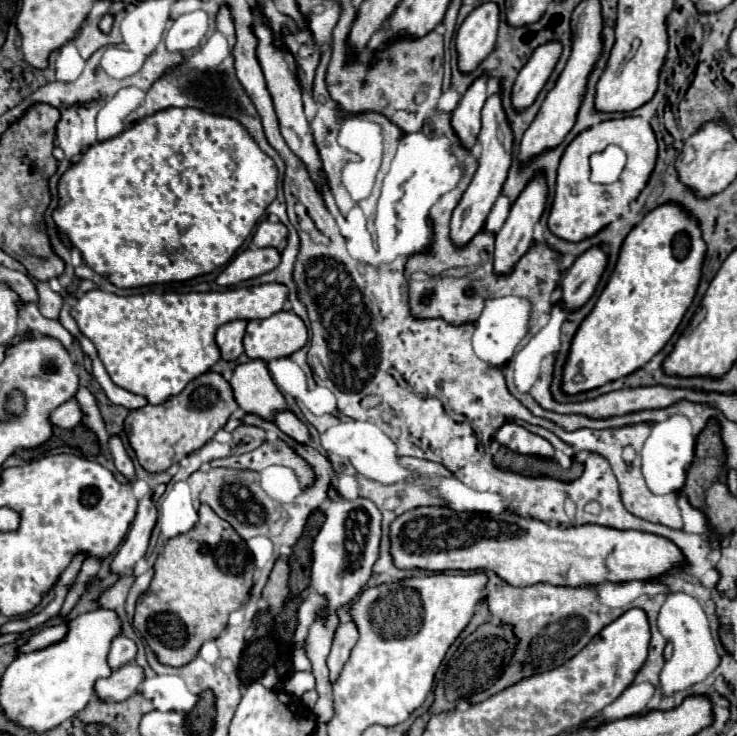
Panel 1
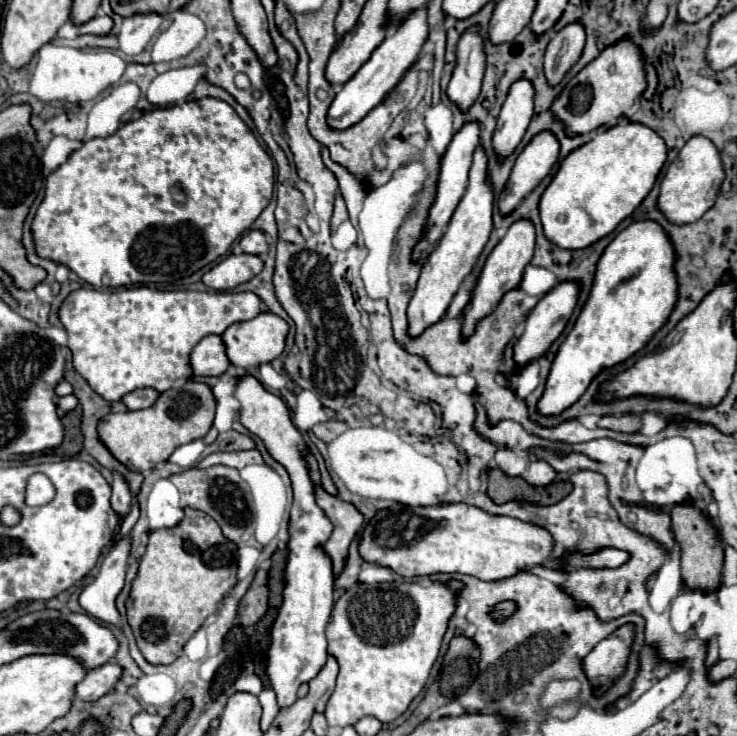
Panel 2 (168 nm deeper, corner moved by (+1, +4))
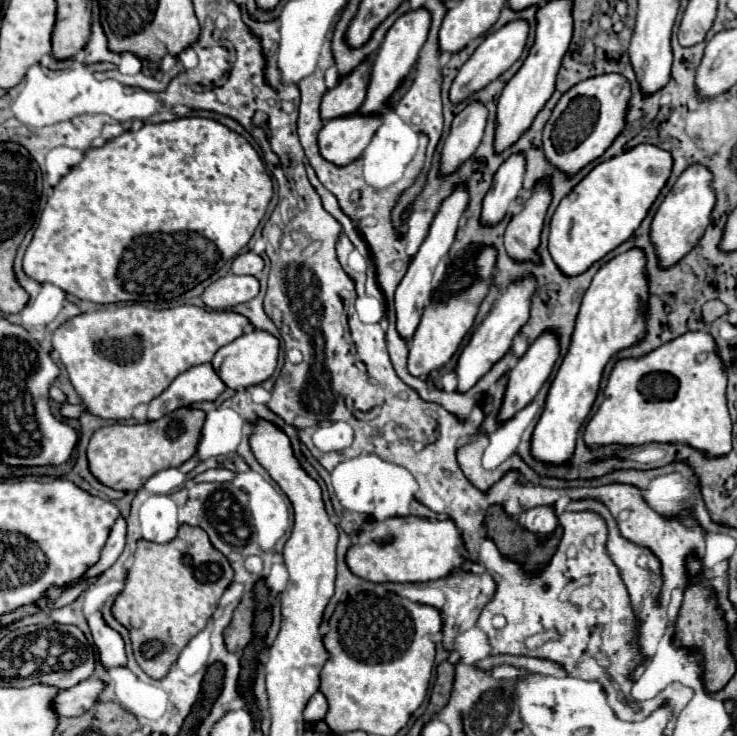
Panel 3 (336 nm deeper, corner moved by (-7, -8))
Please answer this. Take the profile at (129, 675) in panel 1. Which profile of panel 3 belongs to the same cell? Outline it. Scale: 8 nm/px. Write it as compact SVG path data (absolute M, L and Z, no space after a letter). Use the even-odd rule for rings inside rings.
M96 678L82 680L76 684L76 688L68 688L56 694L54 700L54 712L58 716L80 716L86 710L90 710L96 704L98 694L102 692L104 684Z

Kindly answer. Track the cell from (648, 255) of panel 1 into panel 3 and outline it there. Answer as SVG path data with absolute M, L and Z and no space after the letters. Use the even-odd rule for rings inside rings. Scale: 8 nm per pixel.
M632 248L606 262L594 276L590 288L584 294L580 312L576 316L576 328L572 332L568 354L556 372L546 396L542 416L532 434L530 454L544 464L562 466L572 464L578 430L584 424L600 388L600 374L608 360L644 336L644 300L648 300L648 284L644 278L644 252Z

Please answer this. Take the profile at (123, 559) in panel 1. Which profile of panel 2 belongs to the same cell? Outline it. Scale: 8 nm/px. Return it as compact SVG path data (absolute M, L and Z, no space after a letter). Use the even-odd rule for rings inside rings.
M130 536L118 540L104 556L96 580L88 584L80 594L80 606L90 616L100 618L108 624L120 624L120 614L116 610L116 596L124 588L130 548L132 548Z

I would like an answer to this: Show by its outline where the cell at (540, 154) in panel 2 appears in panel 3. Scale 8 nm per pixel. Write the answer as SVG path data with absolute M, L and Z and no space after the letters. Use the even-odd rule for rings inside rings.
M538 182L532 190L530 200L524 204L522 212L514 216L512 222L508 224L504 234L504 246L512 260L540 264L538 246L550 200L552 200L550 184Z

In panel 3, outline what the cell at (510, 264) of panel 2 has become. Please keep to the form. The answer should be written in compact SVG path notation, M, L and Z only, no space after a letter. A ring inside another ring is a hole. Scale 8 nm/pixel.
M526 276L524 280L510 284L504 292L502 298L498 300L498 306L482 320L482 324L474 330L470 342L464 346L458 364L456 364L456 380L458 380L458 392L468 392L478 380L480 376L484 376L484 372L488 372L488 368L492 368L492 364L496 364L496 360L500 360L510 348L514 338L520 334L522 326L528 322L528 310L530 310L530 298L534 294L536 282L532 276Z

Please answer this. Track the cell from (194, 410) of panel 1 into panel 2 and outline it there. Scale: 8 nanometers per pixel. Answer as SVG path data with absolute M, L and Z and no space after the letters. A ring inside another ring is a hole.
M182 380L170 390L162 392L158 400L146 410L128 410L120 414L108 414L98 424L100 440L110 448L110 452L128 468L148 474L158 464L166 462L170 454L192 440L204 438L212 428L212 420L216 414L216 398L212 396L212 388L204 382Z

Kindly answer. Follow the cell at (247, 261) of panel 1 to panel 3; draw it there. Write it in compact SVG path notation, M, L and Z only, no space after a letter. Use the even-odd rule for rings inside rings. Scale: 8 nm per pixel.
M226 274L224 278L212 282L204 294L202 302L212 310L230 310L236 304L252 300L260 290L260 284L254 276L236 276Z

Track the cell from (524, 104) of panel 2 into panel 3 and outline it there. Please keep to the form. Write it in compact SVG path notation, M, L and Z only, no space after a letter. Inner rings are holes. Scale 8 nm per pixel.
M512 154L494 174L492 188L484 198L480 214L482 226L496 226L506 216L512 200L522 188L522 176L524 176L524 156Z

